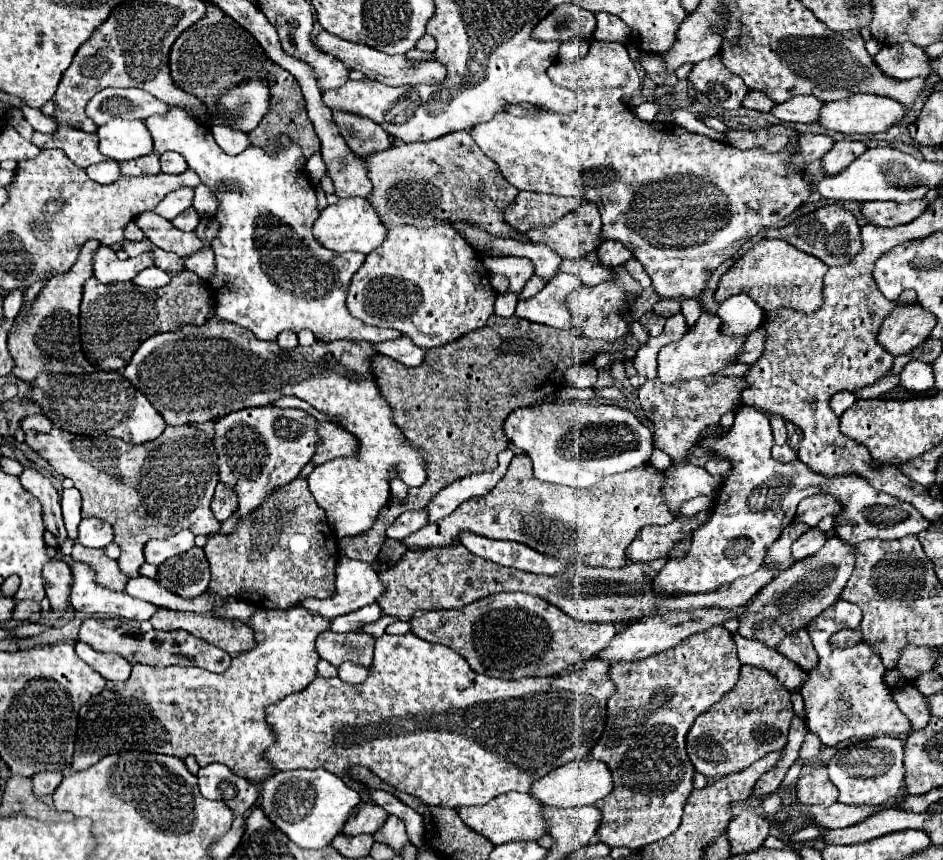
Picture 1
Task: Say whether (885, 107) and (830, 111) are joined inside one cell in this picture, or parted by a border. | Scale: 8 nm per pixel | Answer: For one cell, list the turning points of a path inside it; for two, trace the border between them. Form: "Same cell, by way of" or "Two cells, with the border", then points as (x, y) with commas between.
Same cell, by way of (858, 114)

